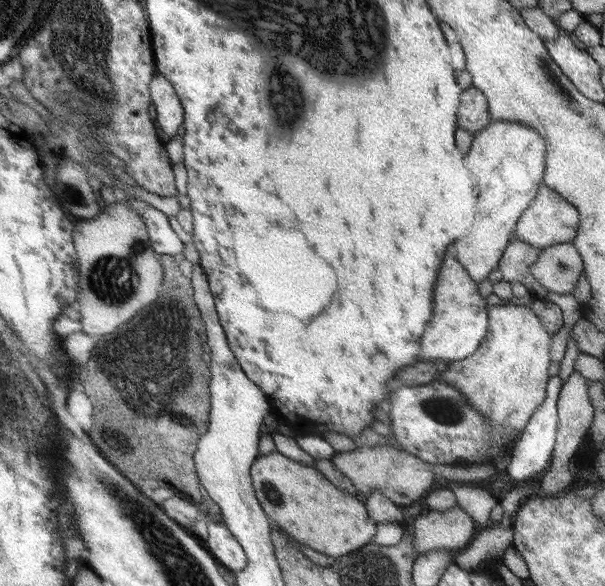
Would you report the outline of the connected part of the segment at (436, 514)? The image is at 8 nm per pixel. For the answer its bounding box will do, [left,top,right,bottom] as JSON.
[409,504,478,556]

